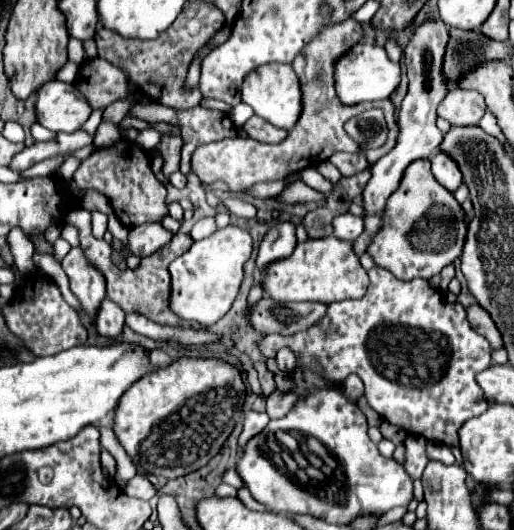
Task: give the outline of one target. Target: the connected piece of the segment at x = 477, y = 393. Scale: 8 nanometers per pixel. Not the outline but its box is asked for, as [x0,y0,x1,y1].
[259,267,491,447]

